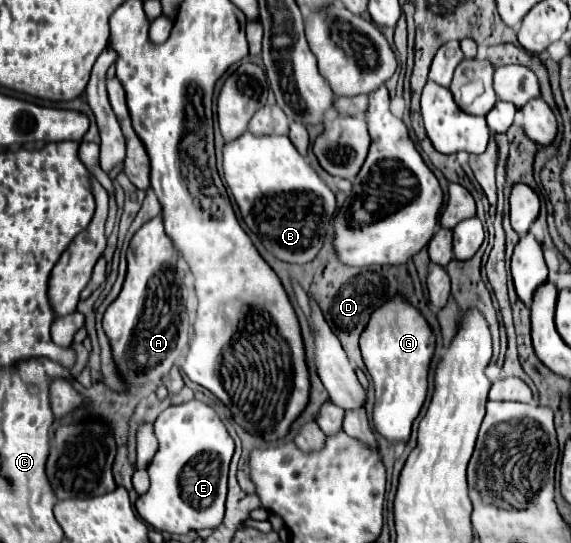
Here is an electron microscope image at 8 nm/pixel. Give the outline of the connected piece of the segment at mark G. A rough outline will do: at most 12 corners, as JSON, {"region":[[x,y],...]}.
{"region":[[391,297],[361,337],[373,425],[407,441],[429,387],[435,335]]}

